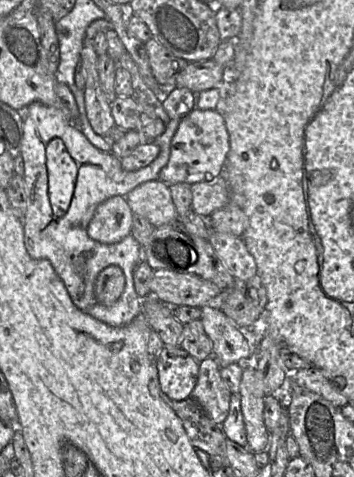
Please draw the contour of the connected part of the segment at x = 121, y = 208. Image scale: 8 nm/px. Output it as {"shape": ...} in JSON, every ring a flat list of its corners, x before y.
{"shape":[[114,196,102,202,88,227,88,236,103,244,115,244,131,234,133,212,123,196]]}

